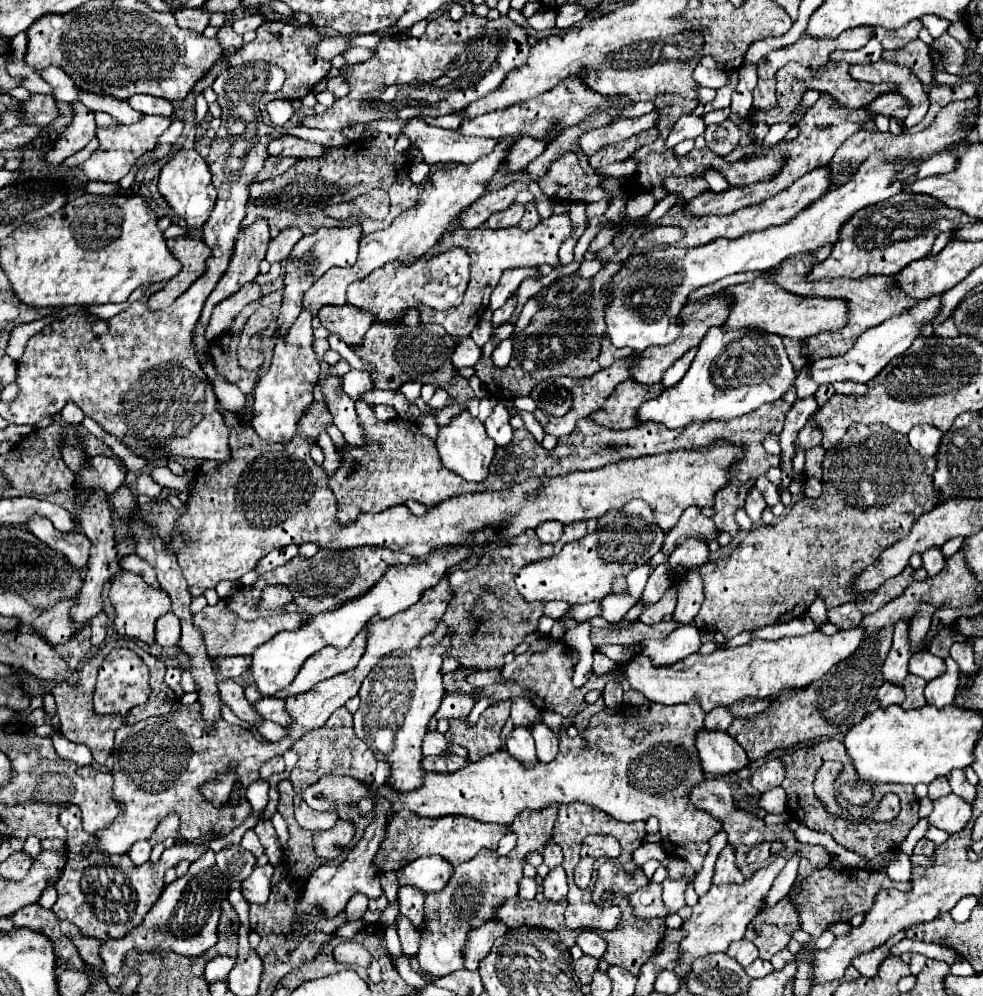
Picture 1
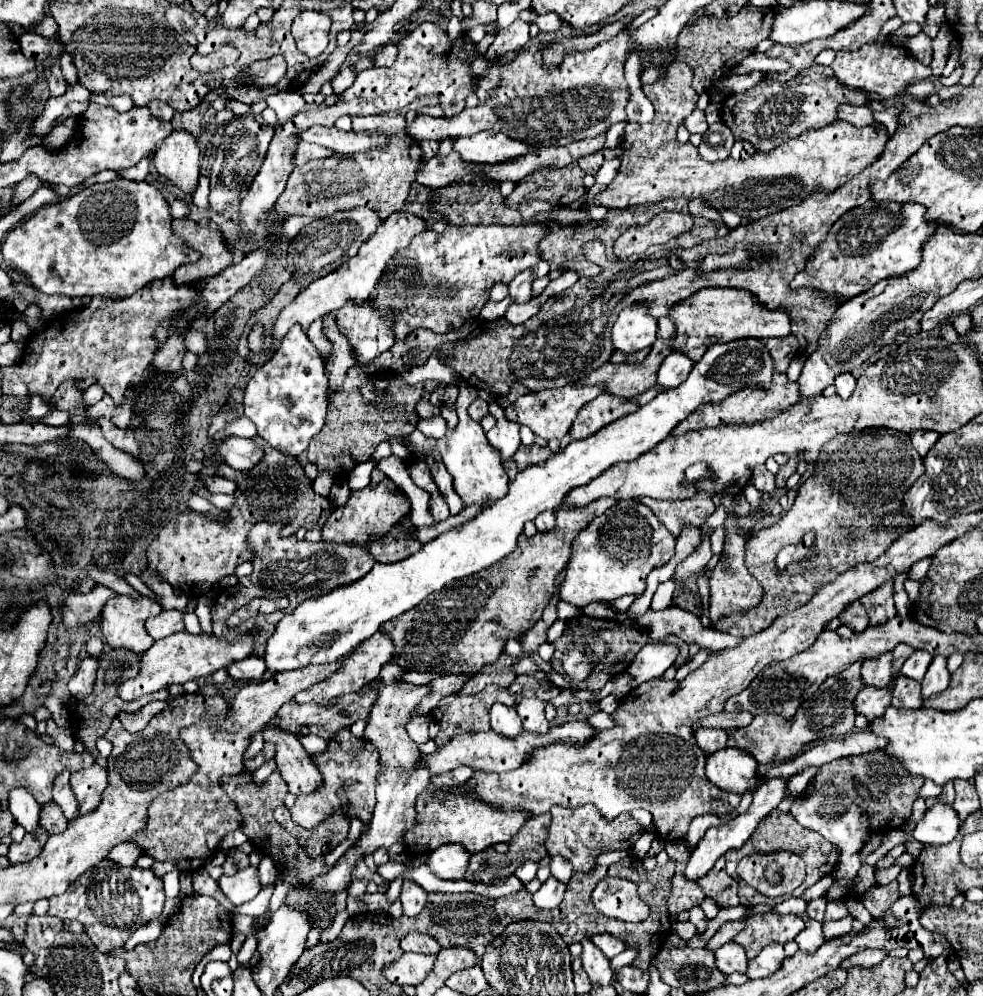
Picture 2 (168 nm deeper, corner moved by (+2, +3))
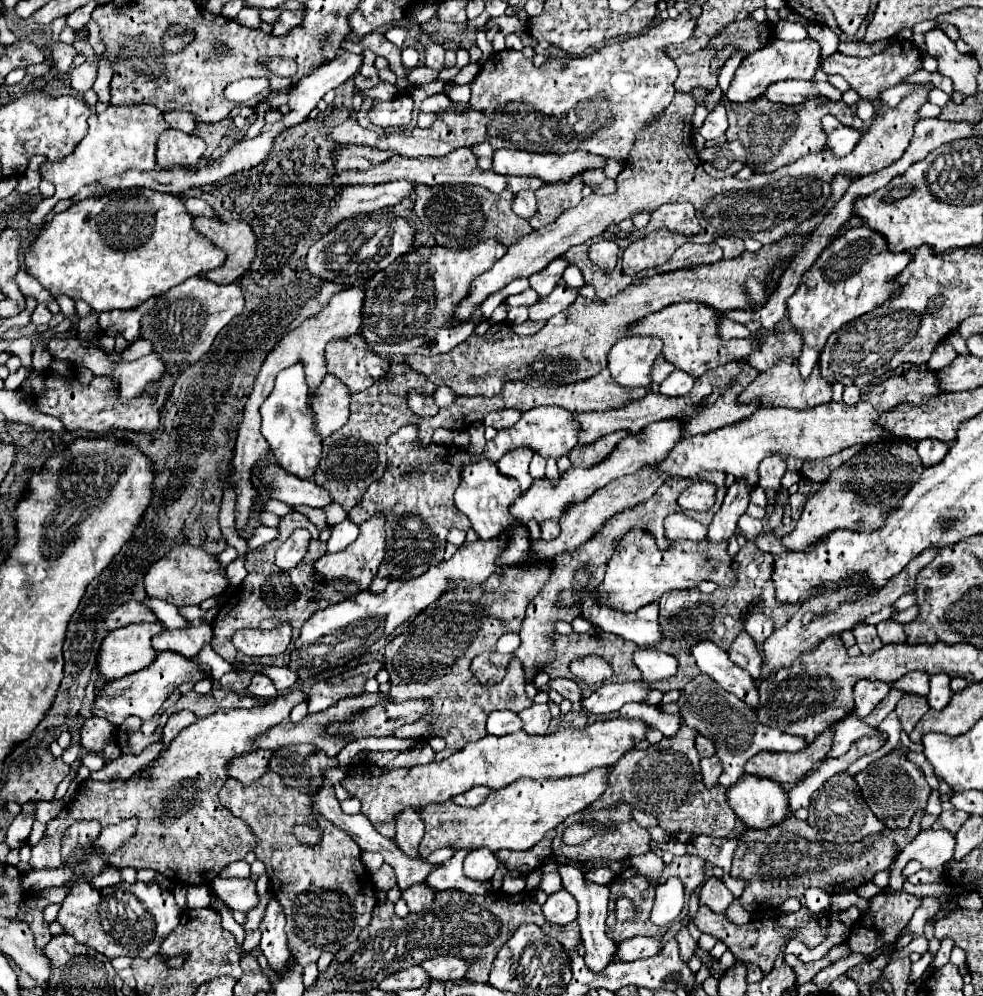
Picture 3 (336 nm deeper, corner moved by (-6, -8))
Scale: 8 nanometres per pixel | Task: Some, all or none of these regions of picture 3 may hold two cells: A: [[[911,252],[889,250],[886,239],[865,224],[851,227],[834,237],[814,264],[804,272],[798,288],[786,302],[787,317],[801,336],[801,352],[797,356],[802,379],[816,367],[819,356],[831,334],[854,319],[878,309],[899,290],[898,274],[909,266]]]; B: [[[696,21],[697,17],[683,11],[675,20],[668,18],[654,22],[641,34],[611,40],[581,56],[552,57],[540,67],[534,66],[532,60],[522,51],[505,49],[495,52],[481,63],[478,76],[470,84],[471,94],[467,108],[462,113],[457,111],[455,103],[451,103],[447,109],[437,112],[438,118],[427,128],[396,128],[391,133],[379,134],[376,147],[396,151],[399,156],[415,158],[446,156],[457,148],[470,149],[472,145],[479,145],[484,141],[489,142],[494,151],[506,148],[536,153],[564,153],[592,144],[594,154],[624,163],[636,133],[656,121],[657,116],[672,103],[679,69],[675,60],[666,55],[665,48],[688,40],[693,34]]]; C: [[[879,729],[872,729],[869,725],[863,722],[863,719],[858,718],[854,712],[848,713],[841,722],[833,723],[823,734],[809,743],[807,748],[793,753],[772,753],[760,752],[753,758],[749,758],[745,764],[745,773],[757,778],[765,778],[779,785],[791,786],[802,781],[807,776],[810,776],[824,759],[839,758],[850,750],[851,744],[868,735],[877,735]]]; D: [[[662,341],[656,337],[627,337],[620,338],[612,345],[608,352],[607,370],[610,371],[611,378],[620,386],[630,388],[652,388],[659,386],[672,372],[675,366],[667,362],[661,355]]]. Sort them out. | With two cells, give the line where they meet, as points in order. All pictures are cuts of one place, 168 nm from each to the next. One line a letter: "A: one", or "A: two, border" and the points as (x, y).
A: one
B: one
C: two, border (836, 723), (833, 728), (831, 746), (826, 753), (826, 758)
D: two, border (660, 354), (653, 362), (650, 371), (650, 379), (654, 386)

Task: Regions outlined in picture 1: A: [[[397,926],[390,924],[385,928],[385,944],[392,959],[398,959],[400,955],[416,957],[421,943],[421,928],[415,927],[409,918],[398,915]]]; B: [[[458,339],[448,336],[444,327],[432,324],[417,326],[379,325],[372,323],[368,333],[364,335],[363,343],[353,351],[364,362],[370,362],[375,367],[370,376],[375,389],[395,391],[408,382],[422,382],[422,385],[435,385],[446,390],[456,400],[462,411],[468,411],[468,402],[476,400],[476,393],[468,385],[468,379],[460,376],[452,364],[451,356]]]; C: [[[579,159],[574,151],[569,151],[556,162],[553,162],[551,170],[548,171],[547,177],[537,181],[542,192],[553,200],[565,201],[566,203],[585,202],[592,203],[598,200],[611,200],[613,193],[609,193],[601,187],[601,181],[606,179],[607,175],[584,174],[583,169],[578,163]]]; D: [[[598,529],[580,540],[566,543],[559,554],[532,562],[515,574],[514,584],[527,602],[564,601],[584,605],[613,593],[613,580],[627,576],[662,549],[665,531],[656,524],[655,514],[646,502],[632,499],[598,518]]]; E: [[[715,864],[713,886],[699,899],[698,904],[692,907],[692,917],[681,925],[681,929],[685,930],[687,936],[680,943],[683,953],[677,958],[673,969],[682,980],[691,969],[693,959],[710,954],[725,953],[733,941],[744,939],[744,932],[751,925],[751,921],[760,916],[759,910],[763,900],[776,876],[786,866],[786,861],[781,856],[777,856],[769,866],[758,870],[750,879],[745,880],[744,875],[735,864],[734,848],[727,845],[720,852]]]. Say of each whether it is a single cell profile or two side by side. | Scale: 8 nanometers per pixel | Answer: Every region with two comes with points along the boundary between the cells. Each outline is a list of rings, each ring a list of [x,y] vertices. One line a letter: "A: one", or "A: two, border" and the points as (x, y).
A: two, border (397, 926), (396, 933), (402, 953)
B: one
C: one
D: one
E: two, border (745, 880), (741, 883), (713, 885)

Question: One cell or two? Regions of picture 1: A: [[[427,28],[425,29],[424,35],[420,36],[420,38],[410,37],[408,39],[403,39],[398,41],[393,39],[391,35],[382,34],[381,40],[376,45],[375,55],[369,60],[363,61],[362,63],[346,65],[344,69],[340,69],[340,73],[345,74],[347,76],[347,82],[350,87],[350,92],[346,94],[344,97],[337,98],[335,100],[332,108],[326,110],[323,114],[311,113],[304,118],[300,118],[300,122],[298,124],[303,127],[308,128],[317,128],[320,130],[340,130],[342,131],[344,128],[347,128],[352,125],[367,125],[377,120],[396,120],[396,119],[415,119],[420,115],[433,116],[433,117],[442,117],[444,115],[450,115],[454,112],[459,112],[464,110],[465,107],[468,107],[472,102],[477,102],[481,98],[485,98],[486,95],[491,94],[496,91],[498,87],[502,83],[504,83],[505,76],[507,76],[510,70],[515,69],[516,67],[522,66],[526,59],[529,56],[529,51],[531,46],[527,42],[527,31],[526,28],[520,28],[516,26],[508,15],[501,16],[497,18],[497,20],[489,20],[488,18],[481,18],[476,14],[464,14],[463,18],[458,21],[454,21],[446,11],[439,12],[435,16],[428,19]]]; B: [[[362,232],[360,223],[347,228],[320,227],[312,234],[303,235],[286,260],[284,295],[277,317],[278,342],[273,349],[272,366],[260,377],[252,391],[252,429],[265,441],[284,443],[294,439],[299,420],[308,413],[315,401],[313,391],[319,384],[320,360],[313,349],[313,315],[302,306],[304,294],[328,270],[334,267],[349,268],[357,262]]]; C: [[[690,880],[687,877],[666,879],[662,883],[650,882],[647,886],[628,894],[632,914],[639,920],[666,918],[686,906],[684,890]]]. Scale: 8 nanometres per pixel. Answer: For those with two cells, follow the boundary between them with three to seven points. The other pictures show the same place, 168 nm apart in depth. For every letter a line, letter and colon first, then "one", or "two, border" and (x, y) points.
A: one
B: two, border (303, 309), (291, 323), (285, 334), (278, 339)
C: two, border (661, 883), (662, 901), (669, 912)

